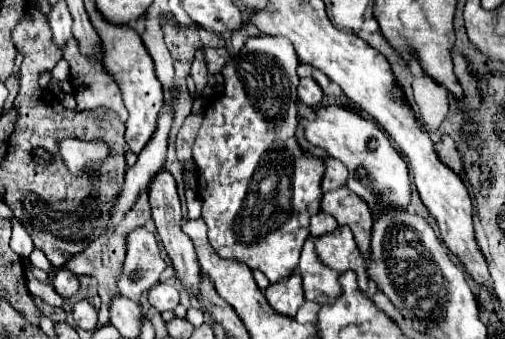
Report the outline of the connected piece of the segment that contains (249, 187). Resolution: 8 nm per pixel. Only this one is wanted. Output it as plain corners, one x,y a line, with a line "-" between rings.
251,37
243,49
223,67
223,93
203,113
203,125
193,145
199,179
197,191
203,199
203,219
209,227
209,243
217,255
259,269
271,283
291,275
299,253
309,237
309,219
321,209
321,173
325,161
307,155
295,137
297,129
297,53
285,37

